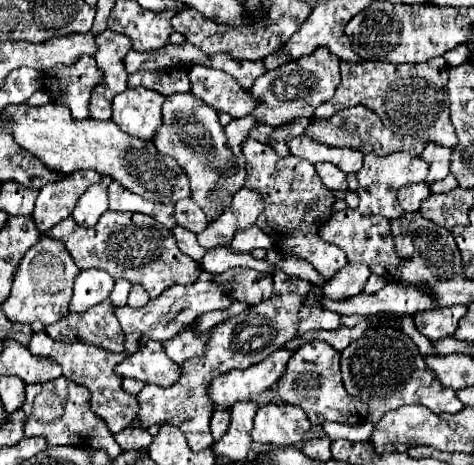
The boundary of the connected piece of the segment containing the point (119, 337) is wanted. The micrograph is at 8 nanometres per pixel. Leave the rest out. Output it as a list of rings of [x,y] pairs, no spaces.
[[[107,298],[87,312],[69,312],[69,316],[63,316],[57,324],[45,326],[45,332],[61,342],[85,342],[103,350],[125,352],[123,332],[113,312],[115,306]]]

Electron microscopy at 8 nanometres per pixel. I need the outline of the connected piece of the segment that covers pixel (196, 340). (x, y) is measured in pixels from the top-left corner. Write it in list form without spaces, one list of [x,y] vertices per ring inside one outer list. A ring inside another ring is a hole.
[[[187,326],[175,338],[163,342],[163,348],[165,348],[167,356],[173,358],[173,362],[183,364],[189,358],[201,356],[205,352],[205,342],[207,342],[207,334],[195,336],[191,326]]]

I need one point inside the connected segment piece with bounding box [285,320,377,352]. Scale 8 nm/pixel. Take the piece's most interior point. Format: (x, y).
(339, 338)

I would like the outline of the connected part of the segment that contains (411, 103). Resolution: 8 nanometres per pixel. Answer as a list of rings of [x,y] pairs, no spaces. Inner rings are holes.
[[[443,58],[423,64],[387,64],[387,62],[341,62],[341,84],[331,100],[315,108],[313,118],[331,118],[343,108],[363,104],[377,112],[387,128],[397,134],[425,138],[447,148],[457,146],[457,134],[449,120],[449,94],[447,94],[447,64]]]

